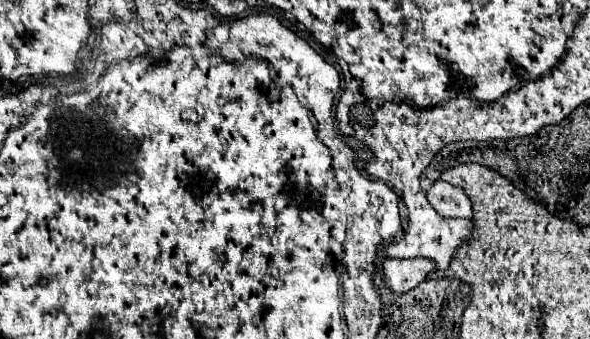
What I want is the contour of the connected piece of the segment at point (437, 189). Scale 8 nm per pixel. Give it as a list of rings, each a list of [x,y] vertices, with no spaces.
[[[438,179],[428,191],[428,201],[442,217],[472,219],[470,197],[464,193],[464,189],[456,185],[448,185],[442,179]]]

